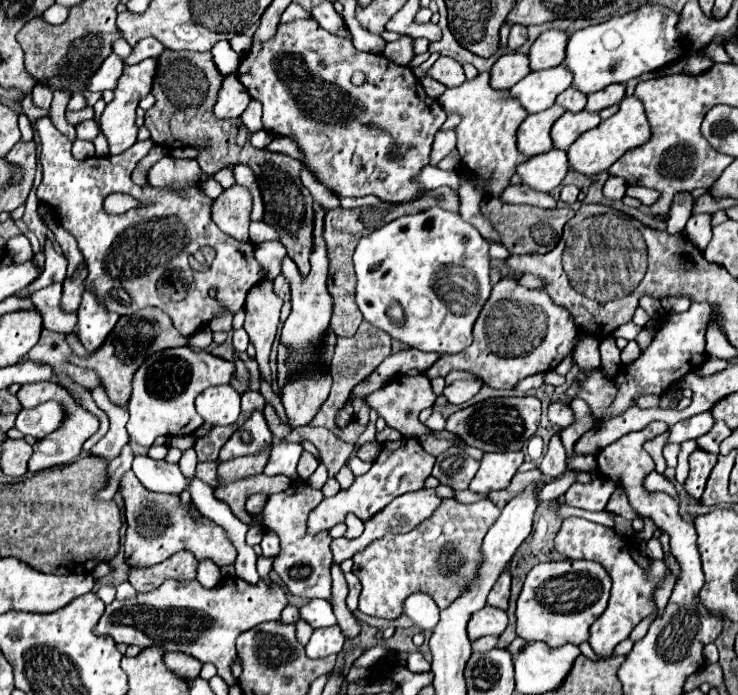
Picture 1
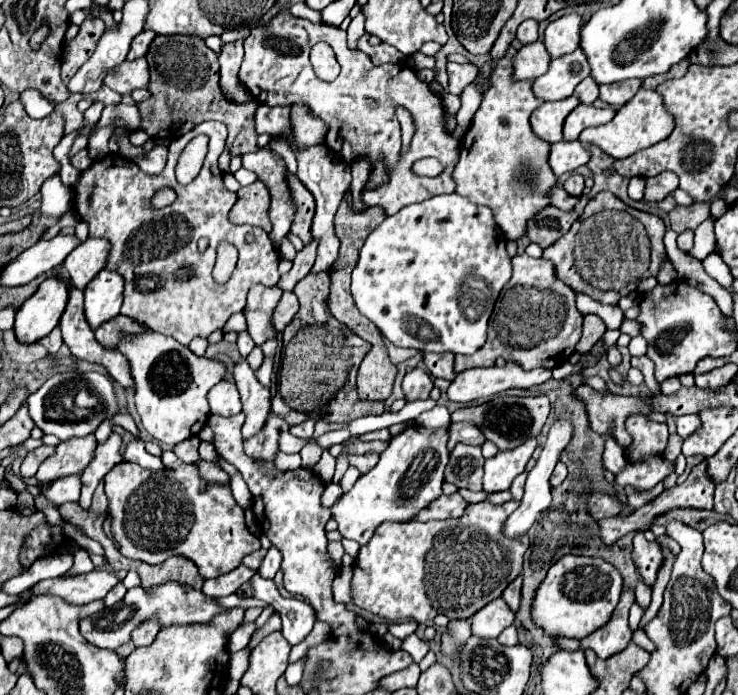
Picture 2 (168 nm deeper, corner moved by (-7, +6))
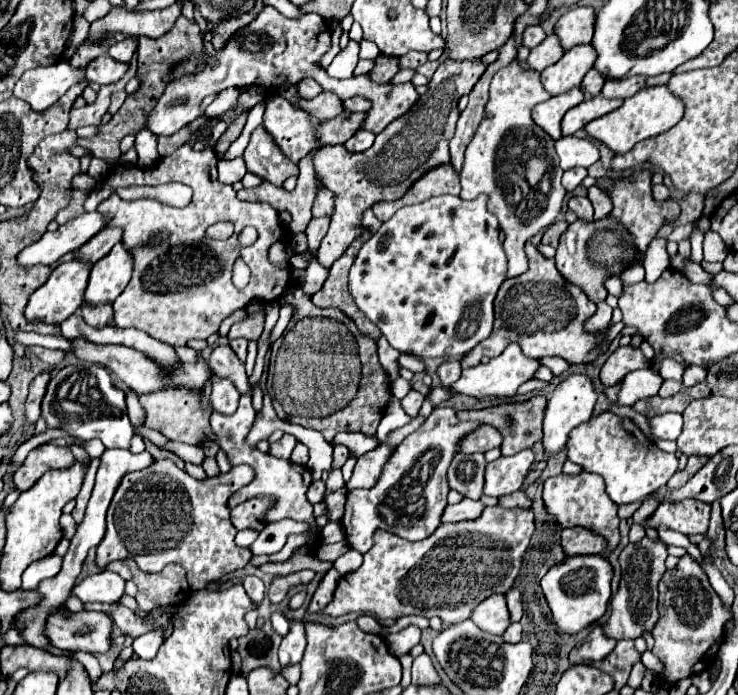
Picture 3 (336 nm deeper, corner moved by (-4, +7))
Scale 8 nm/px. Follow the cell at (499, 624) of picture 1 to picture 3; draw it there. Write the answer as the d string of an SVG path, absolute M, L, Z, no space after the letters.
M492 594L490 598L482 600L476 606L476 610L472 614L472 620L484 632L502 636L506 632L506 628L510 626L510 614L508 614L508 608L506 608L504 594Z

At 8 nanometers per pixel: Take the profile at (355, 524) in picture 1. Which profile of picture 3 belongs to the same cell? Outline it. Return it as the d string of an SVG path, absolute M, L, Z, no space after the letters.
M350 548L344 556L340 556L340 558L332 564L332 568L334 568L334 570L338 570L338 572L344 576L344 574L348 574L348 572L356 570L360 564L362 564L362 554L360 554L358 550Z

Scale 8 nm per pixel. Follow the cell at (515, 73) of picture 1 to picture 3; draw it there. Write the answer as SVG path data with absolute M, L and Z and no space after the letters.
M552 34L540 46L536 46L536 48L530 50L528 64L530 64L532 70L542 72L544 68L548 68L554 62L558 62L562 56L564 56L564 48L560 48L560 40Z

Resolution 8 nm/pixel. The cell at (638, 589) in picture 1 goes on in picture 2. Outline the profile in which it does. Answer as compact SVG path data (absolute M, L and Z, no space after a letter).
M625 589L621 595L619 605L615 607L613 617L603 625L599 631L591 633L581 641L583 649L593 649L597 657L607 659L619 651L623 651L631 643L631 629L629 629L629 609L635 603L633 589Z

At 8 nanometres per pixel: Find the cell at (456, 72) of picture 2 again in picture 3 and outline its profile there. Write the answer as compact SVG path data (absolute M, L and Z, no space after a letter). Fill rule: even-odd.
M480 58L462 60L462 62L444 60L432 76L428 84L428 92L422 94L420 100L416 100L416 108L400 116L400 120L388 124L388 128L376 136L370 150L354 154L348 152L342 144L338 144L338 146L324 146L314 154L312 162L314 162L316 180L324 188L336 194L336 204L334 204L336 210L332 214L330 230L322 238L318 250L318 262L324 268L330 268L346 252L352 240L356 240L356 236L364 232L362 226L364 210L372 208L376 202L398 200L420 176L424 176L424 172L430 172L432 168L450 162L448 142L454 136L454 126L460 116L458 100L464 94L470 94L470 90L480 80L484 70L486 64ZM418 108L422 110L426 108L430 118L418 118ZM432 110L434 110L434 118L432 118Z

